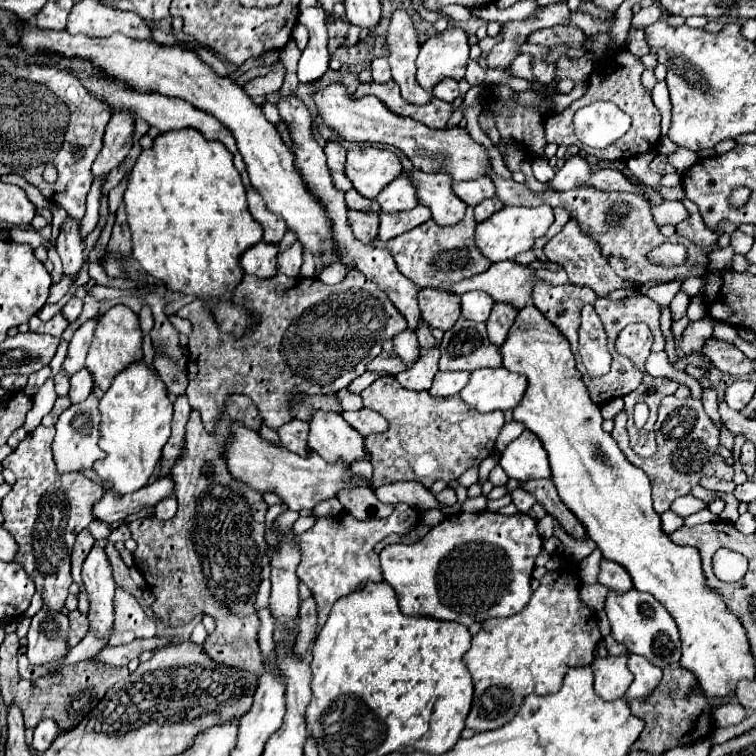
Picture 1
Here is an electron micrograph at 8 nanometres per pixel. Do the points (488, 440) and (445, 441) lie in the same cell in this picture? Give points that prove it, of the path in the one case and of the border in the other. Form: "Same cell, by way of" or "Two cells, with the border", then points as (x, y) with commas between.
Same cell, by way of (459, 434)

